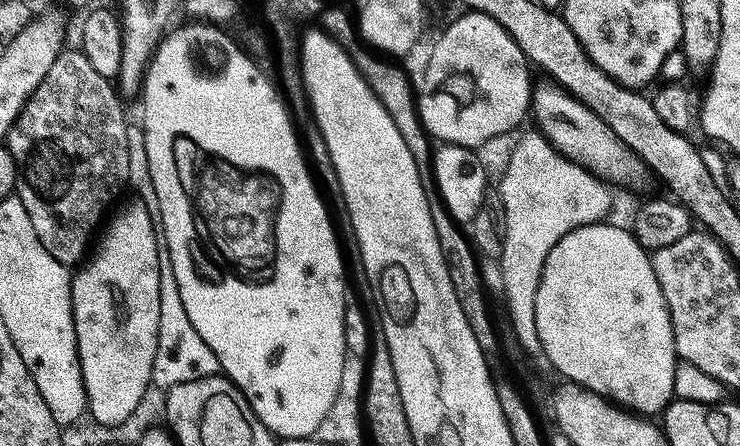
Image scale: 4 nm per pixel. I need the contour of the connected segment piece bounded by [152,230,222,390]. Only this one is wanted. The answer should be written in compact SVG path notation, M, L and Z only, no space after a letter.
M163 230L157 231L158 254L160 255L160 301L162 318L160 319L160 352L156 355L156 371L152 373L153 385L158 389L171 390L186 382L204 380L207 376L218 376L222 373L222 362L210 350L210 346L198 334L195 320L187 311L182 299L184 291L178 286L178 277L174 267L174 253Z

